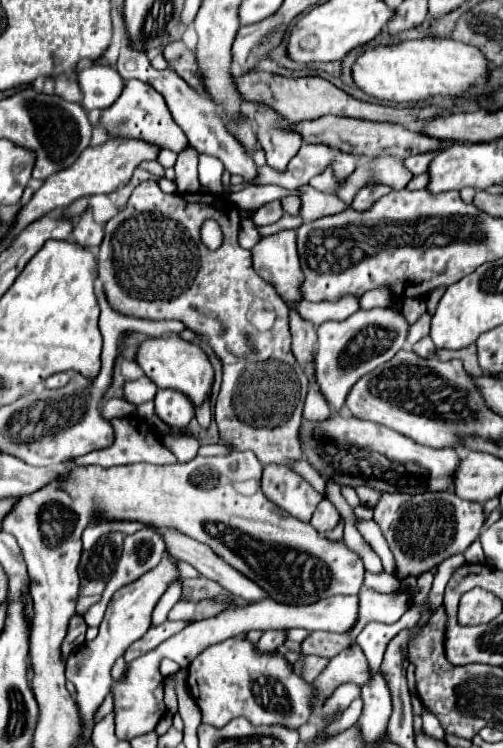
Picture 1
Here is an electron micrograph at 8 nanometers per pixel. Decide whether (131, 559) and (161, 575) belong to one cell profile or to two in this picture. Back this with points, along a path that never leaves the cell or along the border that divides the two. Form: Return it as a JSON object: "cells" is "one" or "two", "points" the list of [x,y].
{"cells":"two","points":[[99,627],[112,596],[120,588],[135,582],[140,576],[158,566],[165,553],[167,553]]}

